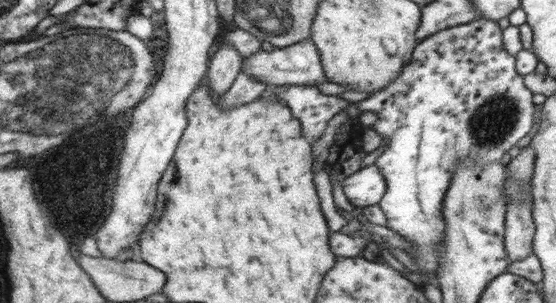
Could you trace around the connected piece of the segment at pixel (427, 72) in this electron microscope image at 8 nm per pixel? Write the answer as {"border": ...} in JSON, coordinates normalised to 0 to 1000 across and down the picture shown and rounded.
{"border":[[[858,59],[853,69],[842,73],[840,79],[831,79],[826,86],[813,86],[811,92],[802,92],[800,99],[791,99],[790,106],[784,106],[782,112],[770,119],[768,125],[763,125],[757,139],[748,145],[748,155],[743,162],[743,178],[739,182],[739,198],[736,208],[728,211],[725,224],[721,228],[721,238],[705,264],[703,274],[700,274],[691,294],[680,297],[678,304],[673,304],[667,320],[655,327],[653,333],[646,337],[635,337],[635,340],[646,340],[646,363],[651,370],[676,370],[678,383],[682,386],[678,399],[671,409],[671,416],[664,419],[674,429],[682,442],[682,469],[691,462],[691,455],[698,459],[698,475],[692,488],[692,498],[678,521],[678,531],[674,541],[683,554],[685,574],[691,581],[691,591],[694,594],[694,637],[692,647],[683,660],[682,680],[687,686],[687,696],[692,703],[692,713],[696,716],[696,739],[694,746],[700,749],[703,759],[709,759],[714,772],[719,772],[727,789],[732,789],[736,802],[739,802],[745,812],[745,832],[736,832],[736,842],[746,855],[750,871],[754,875],[754,888],[746,898],[754,904],[764,904],[764,911],[772,911],[775,924],[772,931],[761,934],[770,937],[777,934],[782,944],[788,944],[788,884],[790,884],[790,855],[795,838],[795,779],[799,776],[800,759],[800,729],[797,713],[797,690],[795,690],[795,667],[800,647],[800,630],[808,620],[808,604],[811,601],[813,581],[817,578],[817,568],[822,561],[822,551],[838,551],[840,545],[871,545],[881,535],[903,535],[910,531],[912,525],[912,502],[915,502],[915,492],[923,488],[923,482],[930,482],[932,469],[941,455],[942,449],[948,449],[948,439],[955,422],[959,422],[959,376],[962,376],[962,347],[959,340],[959,307],[953,300],[951,290],[946,287],[946,277],[942,274],[941,254],[932,244],[928,234],[928,188],[919,185],[915,172],[910,168],[910,162],[905,152],[903,142],[903,92],[897,89],[897,79],[887,66],[876,66],[874,59]]]}

